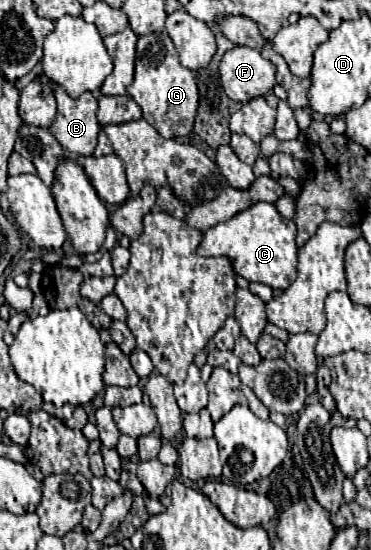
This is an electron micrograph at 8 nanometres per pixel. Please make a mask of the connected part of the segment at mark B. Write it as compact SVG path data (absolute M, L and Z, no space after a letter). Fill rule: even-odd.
M57 85L57 117L49 127L63 149L75 155L93 155L97 147L97 133L101 125L97 123L97 99L91 91L83 93L79 99L67 95L67 91Z

